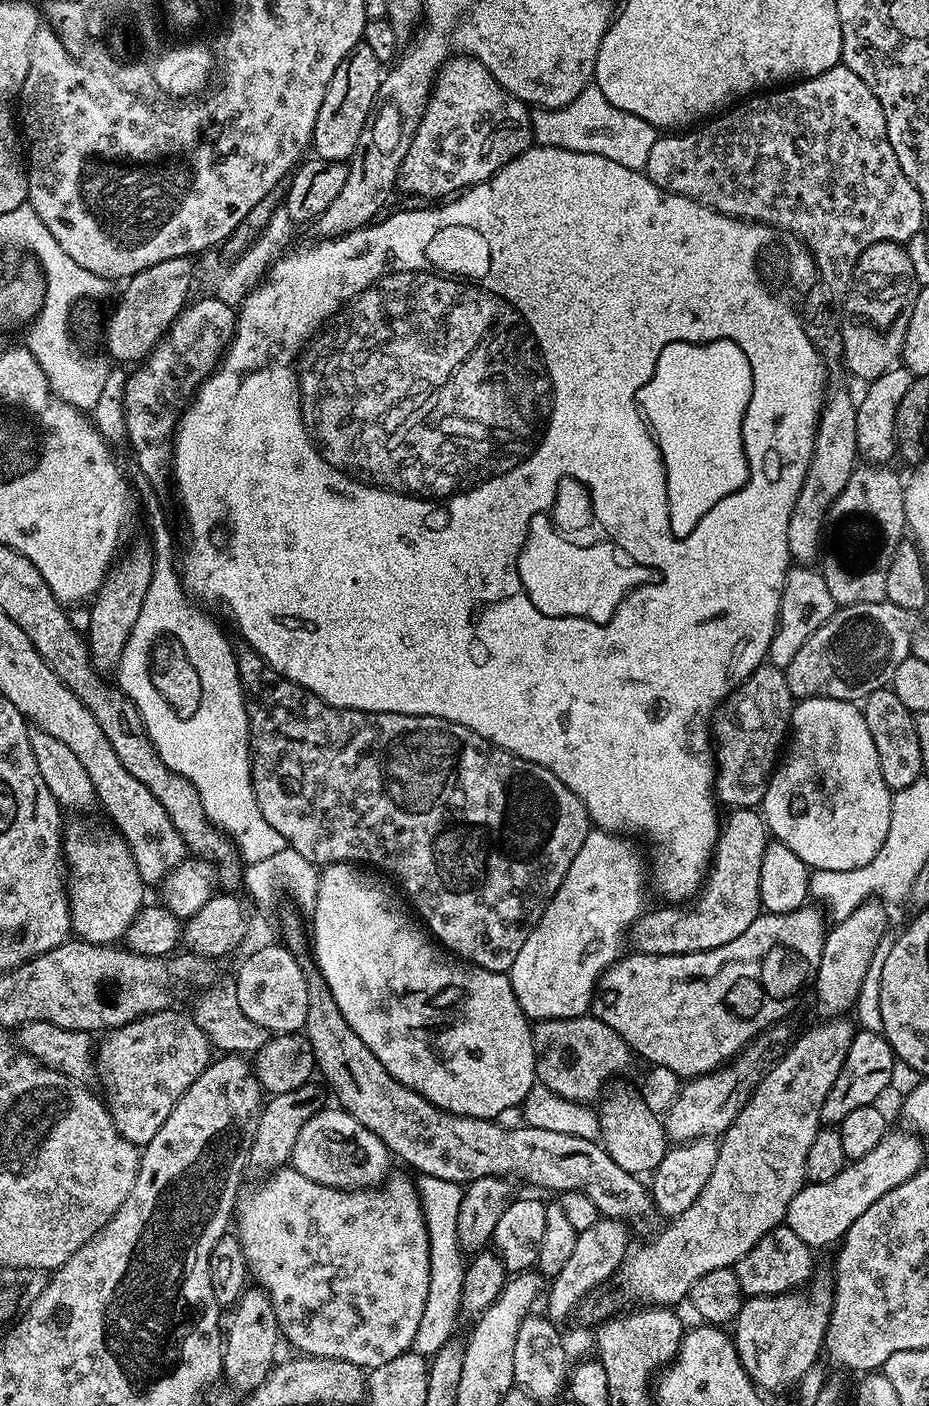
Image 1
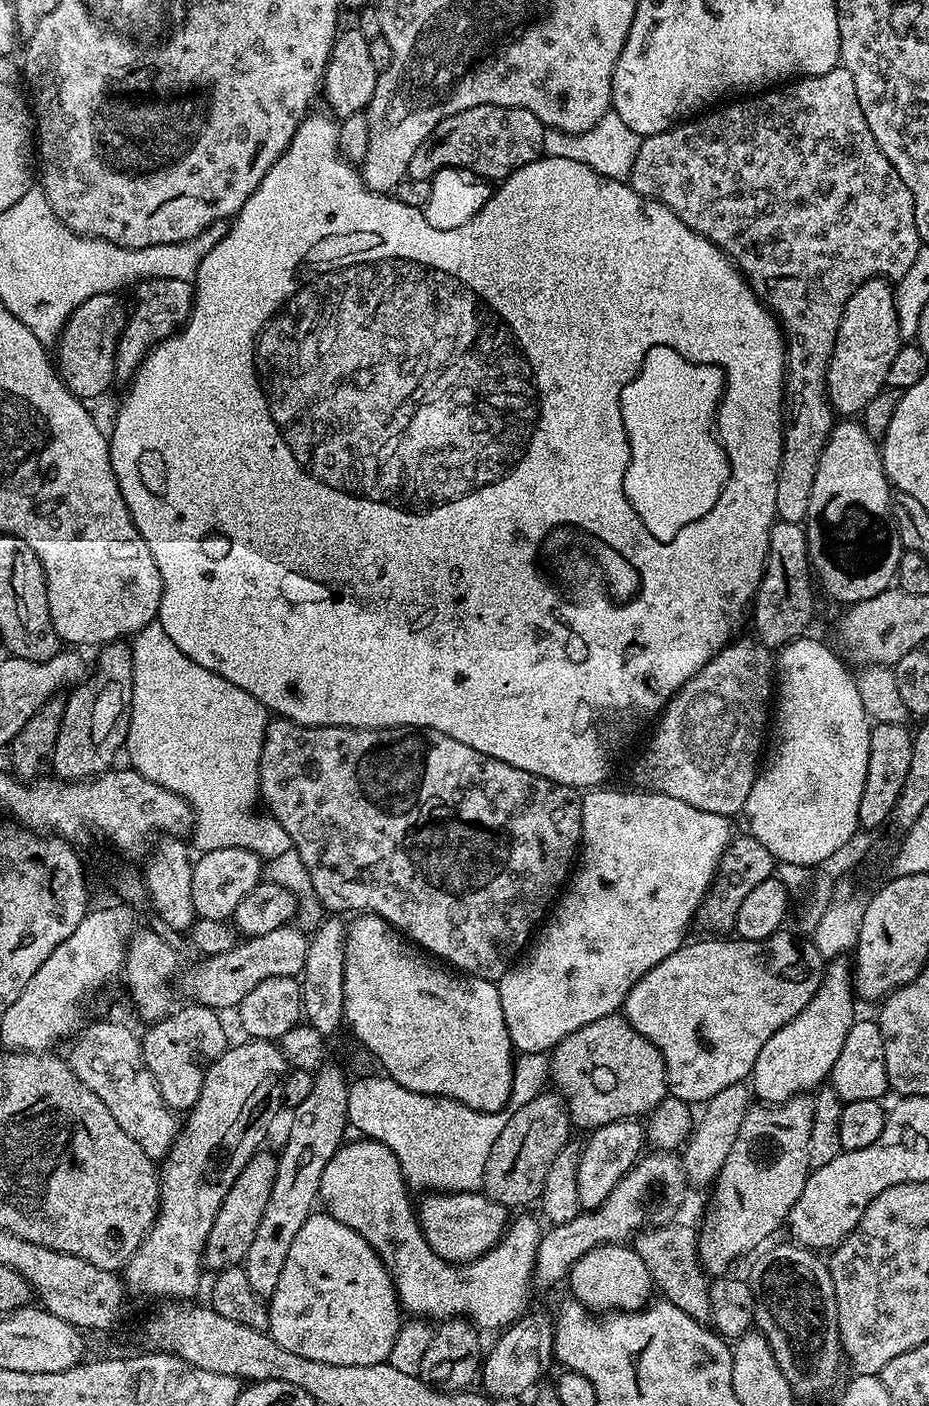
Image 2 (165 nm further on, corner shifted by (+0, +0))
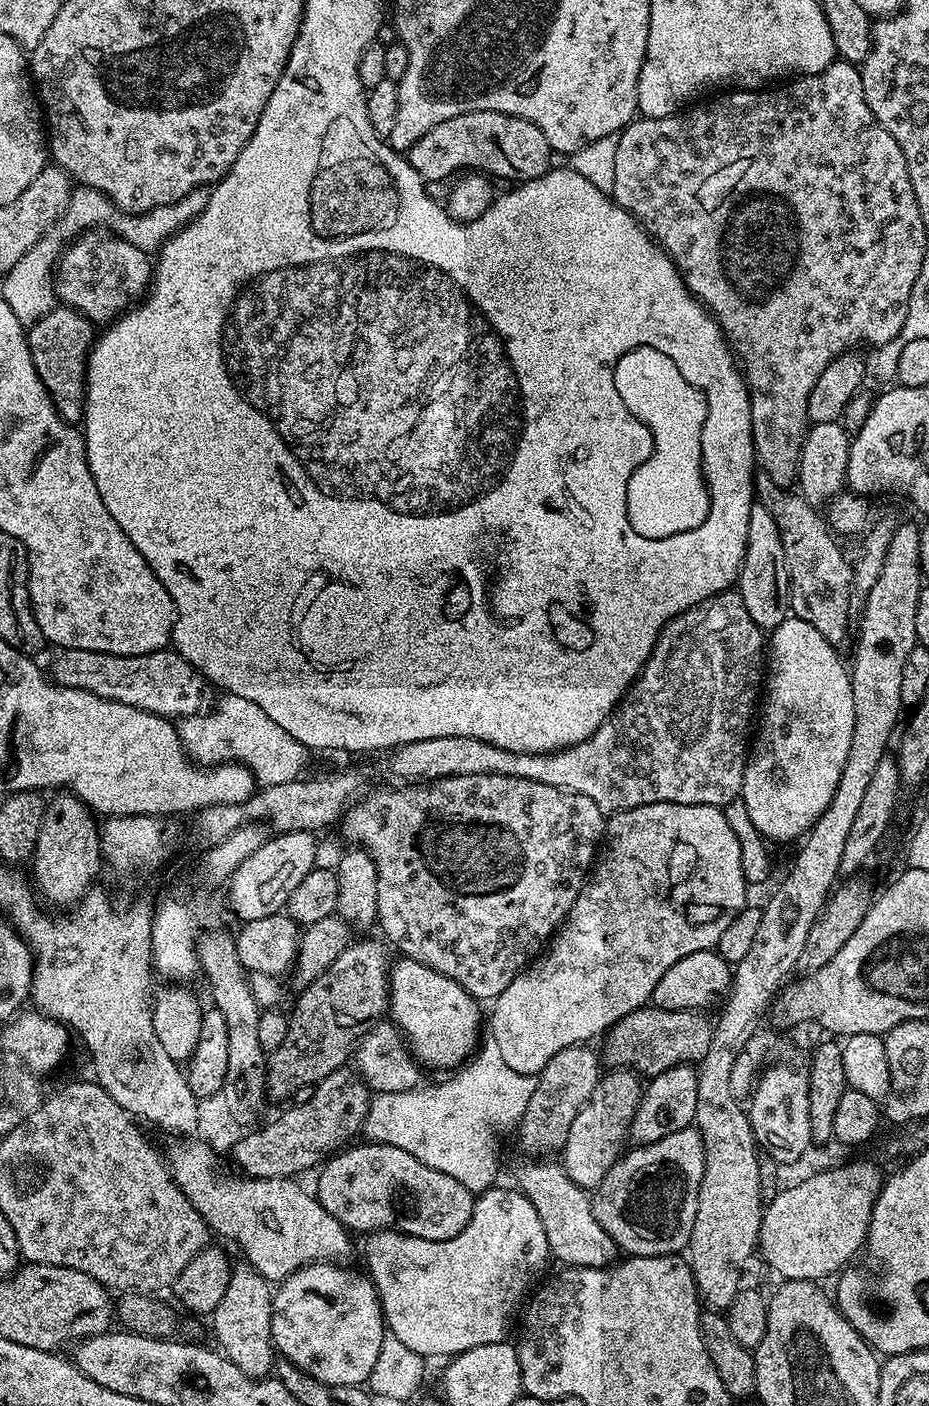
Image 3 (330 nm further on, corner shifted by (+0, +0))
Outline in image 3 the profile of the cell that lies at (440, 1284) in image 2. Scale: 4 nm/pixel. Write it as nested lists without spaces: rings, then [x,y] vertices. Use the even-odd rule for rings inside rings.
[[[500,1187],[485,1188],[479,1193],[472,1206],[470,1222],[462,1230],[458,1244],[456,1240],[427,1240],[395,1230],[381,1230],[367,1237],[366,1272],[380,1295],[387,1331],[422,1357],[451,1358],[474,1346],[505,1343],[509,1339],[508,1331],[511,1328],[513,1331],[518,1309],[537,1283],[536,1275],[550,1261],[546,1230],[542,1230],[538,1210],[534,1210],[524,1193],[515,1187]]]

